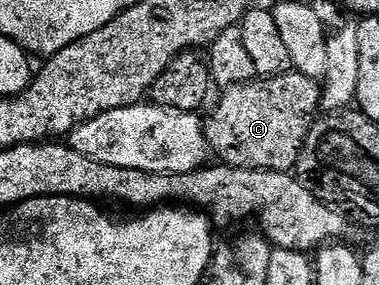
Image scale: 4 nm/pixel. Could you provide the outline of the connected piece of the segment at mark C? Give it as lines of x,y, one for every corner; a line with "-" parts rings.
286,71
274,77
252,79
244,84
230,84
217,106
203,121
205,142
218,162
234,165
236,169
274,169
276,173
289,173
296,166
299,139
304,138
310,124
309,88
315,81
298,71

